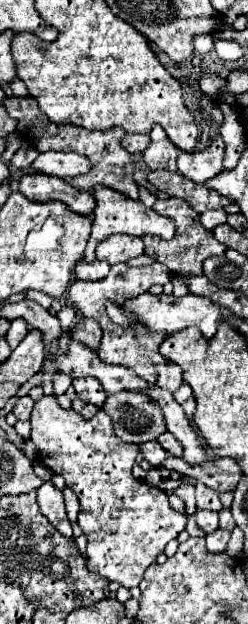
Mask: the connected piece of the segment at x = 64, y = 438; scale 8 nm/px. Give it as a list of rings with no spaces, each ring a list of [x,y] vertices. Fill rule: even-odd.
[[[44,395],[34,407],[30,423],[32,423],[30,439],[38,449],[38,461],[48,469],[52,469],[54,473],[60,473],[66,479],[66,485],[70,485],[70,489],[80,497],[78,525],[88,535],[88,551],[86,551],[88,571],[98,573],[108,581],[120,581],[122,587],[128,589],[136,587],[142,581],[144,571],[164,551],[166,543],[176,539],[180,531],[186,527],[186,517],[170,507],[168,495],[164,491],[154,489],[144,481],[132,477],[138,445],[120,441],[114,435],[112,419],[104,411],[98,411],[92,419],[84,419],[76,411],[64,411],[54,395]]]

